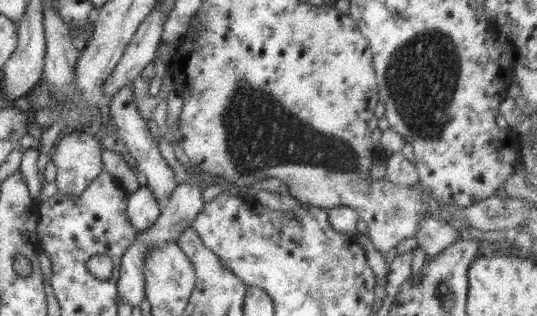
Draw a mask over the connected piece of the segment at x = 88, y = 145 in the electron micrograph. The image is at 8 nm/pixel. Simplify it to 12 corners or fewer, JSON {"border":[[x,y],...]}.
{"border":[[85,131],[54,145],[56,187],[76,198],[104,169],[104,146]]}

